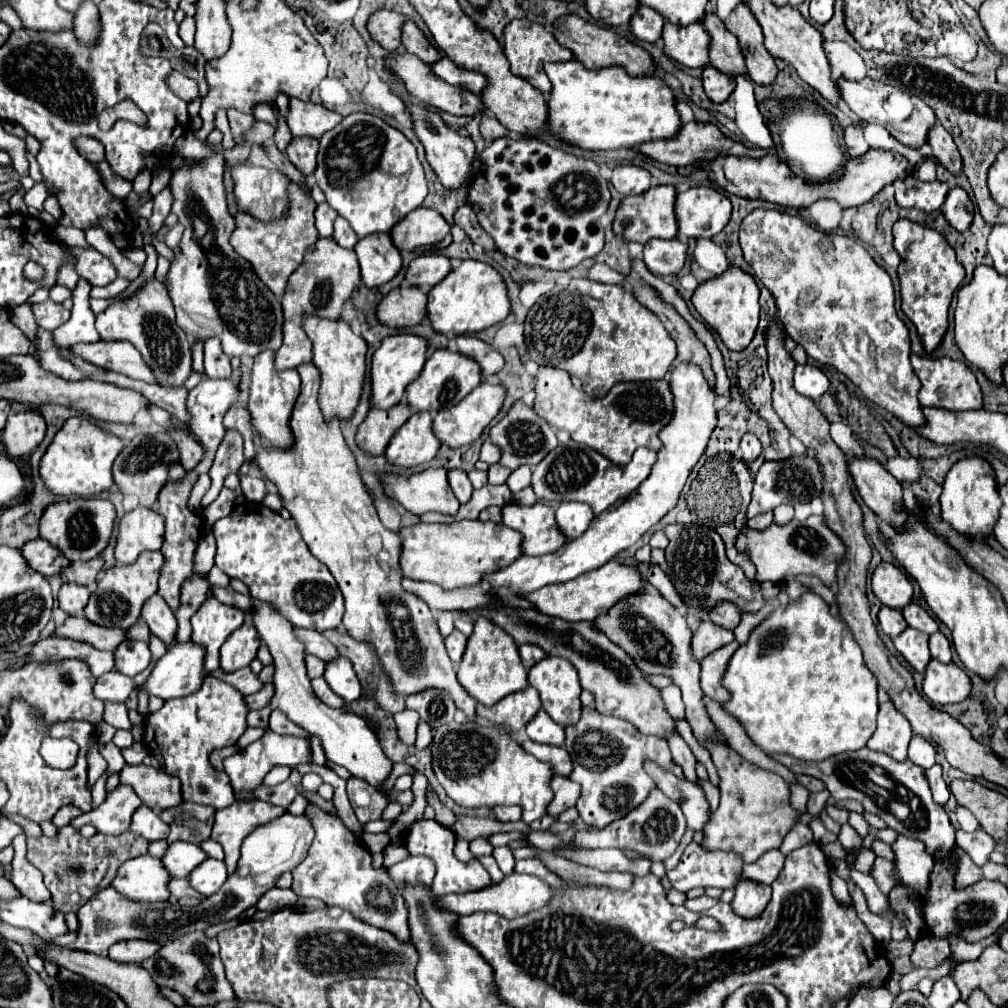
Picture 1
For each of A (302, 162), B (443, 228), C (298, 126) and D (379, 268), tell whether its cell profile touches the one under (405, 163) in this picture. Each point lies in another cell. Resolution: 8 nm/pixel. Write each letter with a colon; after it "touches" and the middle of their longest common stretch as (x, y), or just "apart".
A: touches (316, 156)
B: touches (404, 217)
C: touches (331, 128)
D: touches (373, 232)

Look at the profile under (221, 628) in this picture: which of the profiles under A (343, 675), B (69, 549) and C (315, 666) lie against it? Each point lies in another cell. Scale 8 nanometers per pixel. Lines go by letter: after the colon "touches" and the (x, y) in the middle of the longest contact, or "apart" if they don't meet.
A: apart
B: apart
C: apart

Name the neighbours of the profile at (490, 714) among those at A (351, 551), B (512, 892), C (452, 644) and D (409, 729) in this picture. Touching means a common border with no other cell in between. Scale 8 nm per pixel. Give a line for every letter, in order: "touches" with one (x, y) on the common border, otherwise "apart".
A: touches (475, 710)
B: apart
C: apart
D: apart

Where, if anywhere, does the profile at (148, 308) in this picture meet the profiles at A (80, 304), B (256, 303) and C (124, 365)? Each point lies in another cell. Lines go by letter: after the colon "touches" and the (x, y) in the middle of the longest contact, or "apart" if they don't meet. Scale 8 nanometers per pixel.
A: touches (96, 328)
B: touches (175, 314)
C: touches (138, 352)

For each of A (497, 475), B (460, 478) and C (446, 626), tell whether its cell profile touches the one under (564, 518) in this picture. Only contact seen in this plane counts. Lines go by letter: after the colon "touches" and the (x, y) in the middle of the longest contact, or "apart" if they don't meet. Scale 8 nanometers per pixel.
A: apart
B: apart
C: apart

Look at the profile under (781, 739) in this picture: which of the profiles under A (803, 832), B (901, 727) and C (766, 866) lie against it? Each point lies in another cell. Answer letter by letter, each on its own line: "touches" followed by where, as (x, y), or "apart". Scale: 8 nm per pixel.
A: apart
B: touches (875, 726)
C: apart

